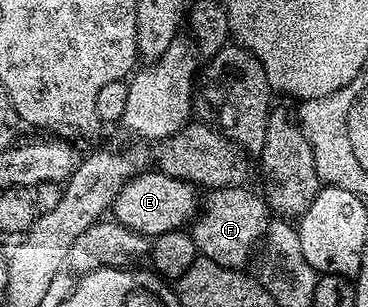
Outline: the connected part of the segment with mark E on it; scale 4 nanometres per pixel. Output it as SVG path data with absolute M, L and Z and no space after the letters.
M162 171L154 172L136 172L131 180L124 183L113 202L114 220L151 239L174 229L183 229L197 213L196 186Z

